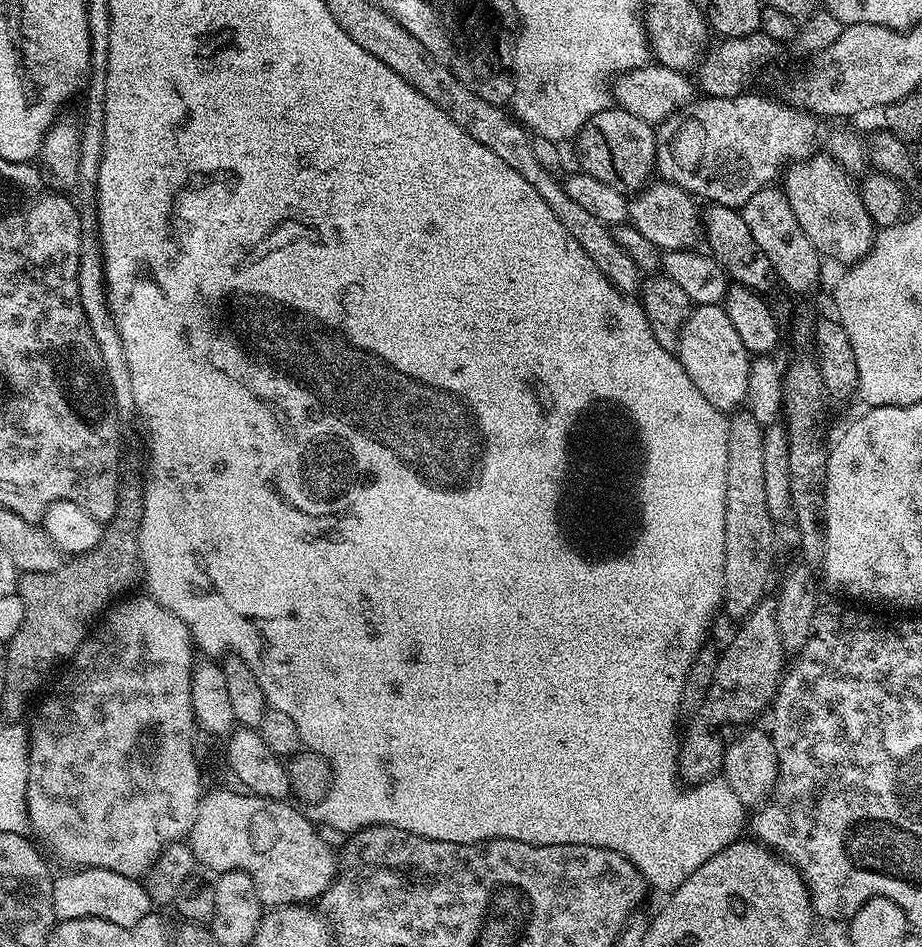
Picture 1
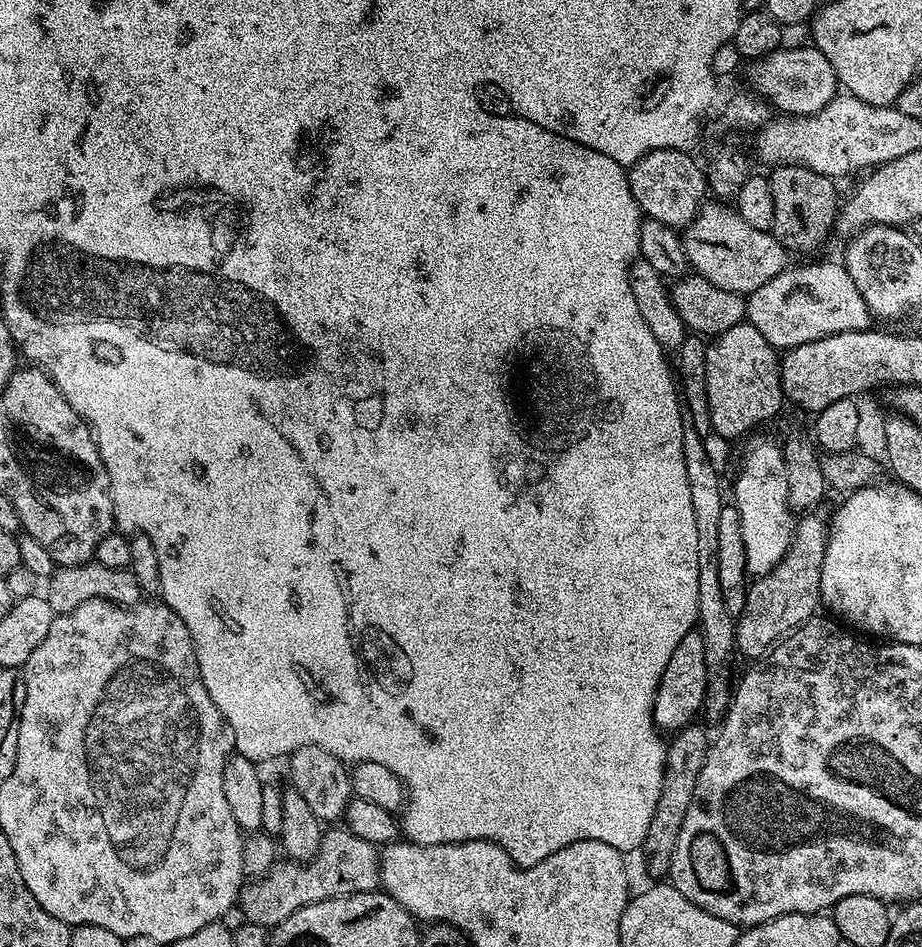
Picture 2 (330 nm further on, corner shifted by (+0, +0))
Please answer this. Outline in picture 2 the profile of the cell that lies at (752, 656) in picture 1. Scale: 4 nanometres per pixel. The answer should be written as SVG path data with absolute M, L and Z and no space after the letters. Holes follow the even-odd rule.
M817 506L805 511L804 516L795 521L792 541L786 554L770 570L770 574L761 576L751 581L746 598L746 606L736 621L736 652L739 655L749 656L749 661L755 662L764 659L772 651L774 645L789 636L795 628L801 628L808 620L817 615L816 607L821 607L820 583L822 582L822 558L826 554L828 541L828 526L830 523L829 509Z

